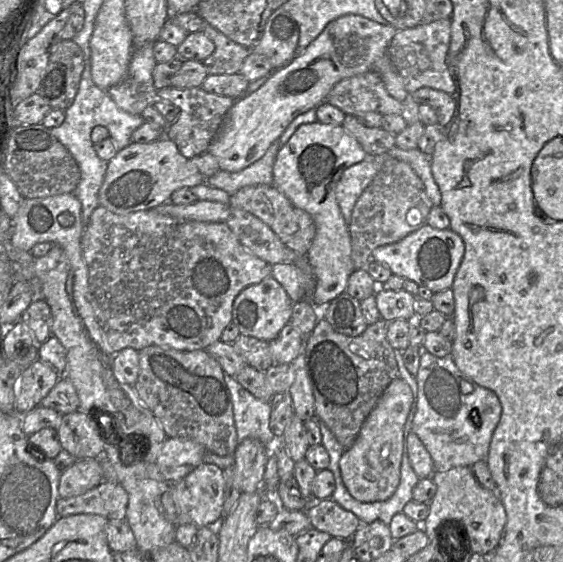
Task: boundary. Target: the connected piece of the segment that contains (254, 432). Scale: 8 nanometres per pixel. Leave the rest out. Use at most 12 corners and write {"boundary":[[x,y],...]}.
{"boundary":[[235,377],[224,380],[238,443],[257,439],[273,452],[271,402],[257,399]]}

